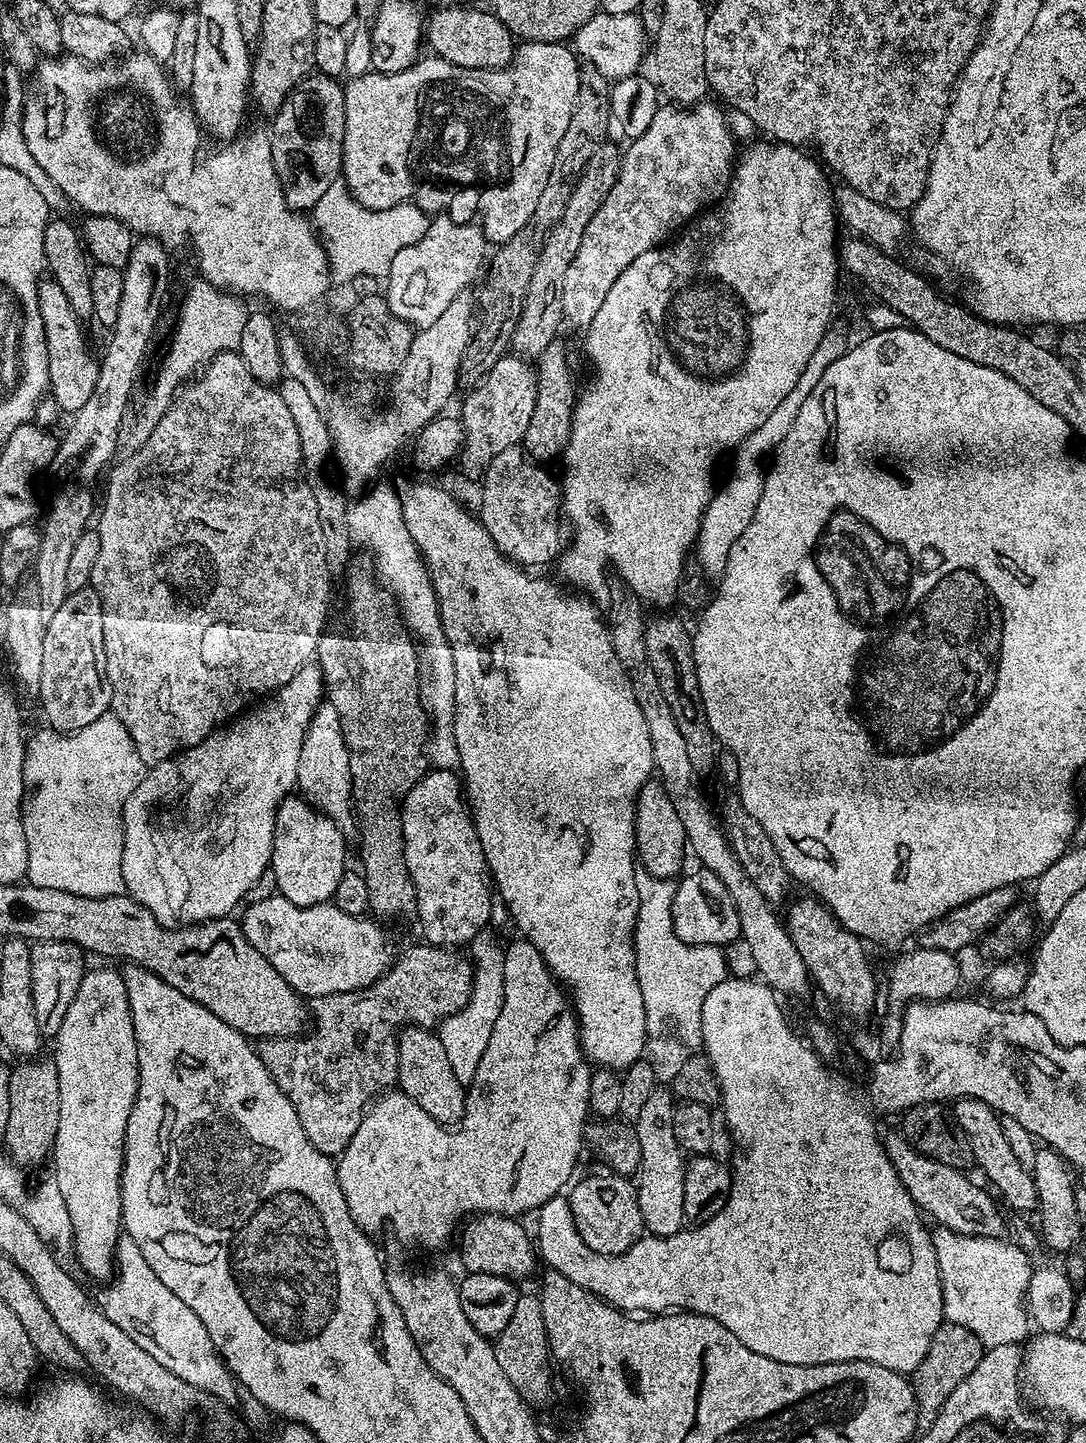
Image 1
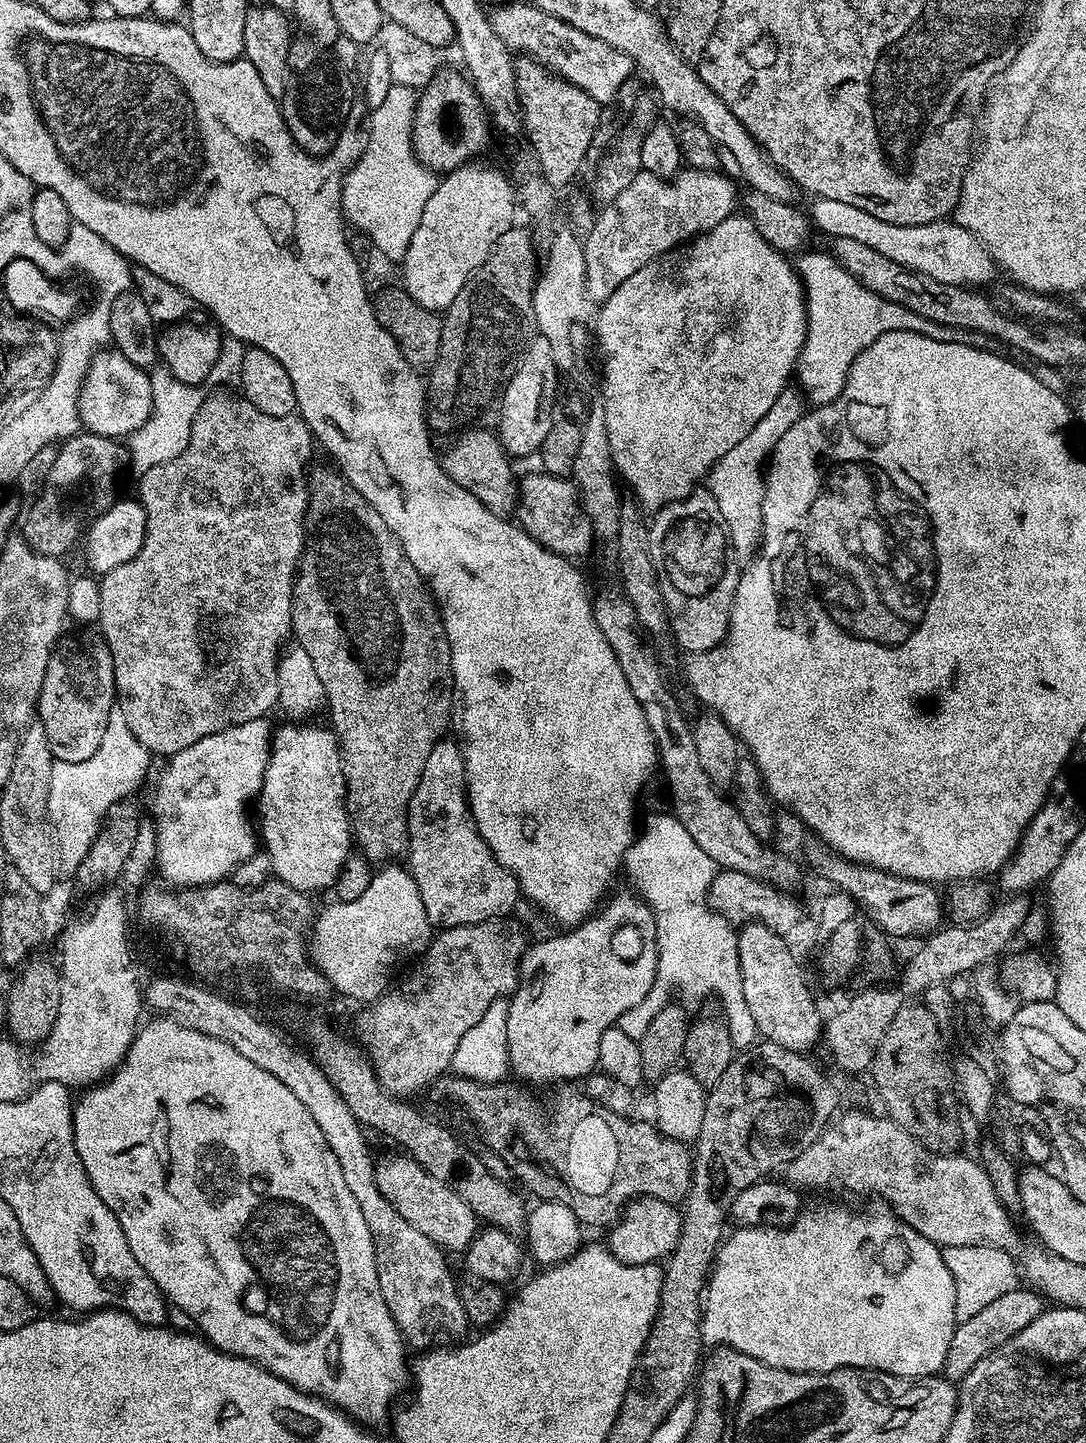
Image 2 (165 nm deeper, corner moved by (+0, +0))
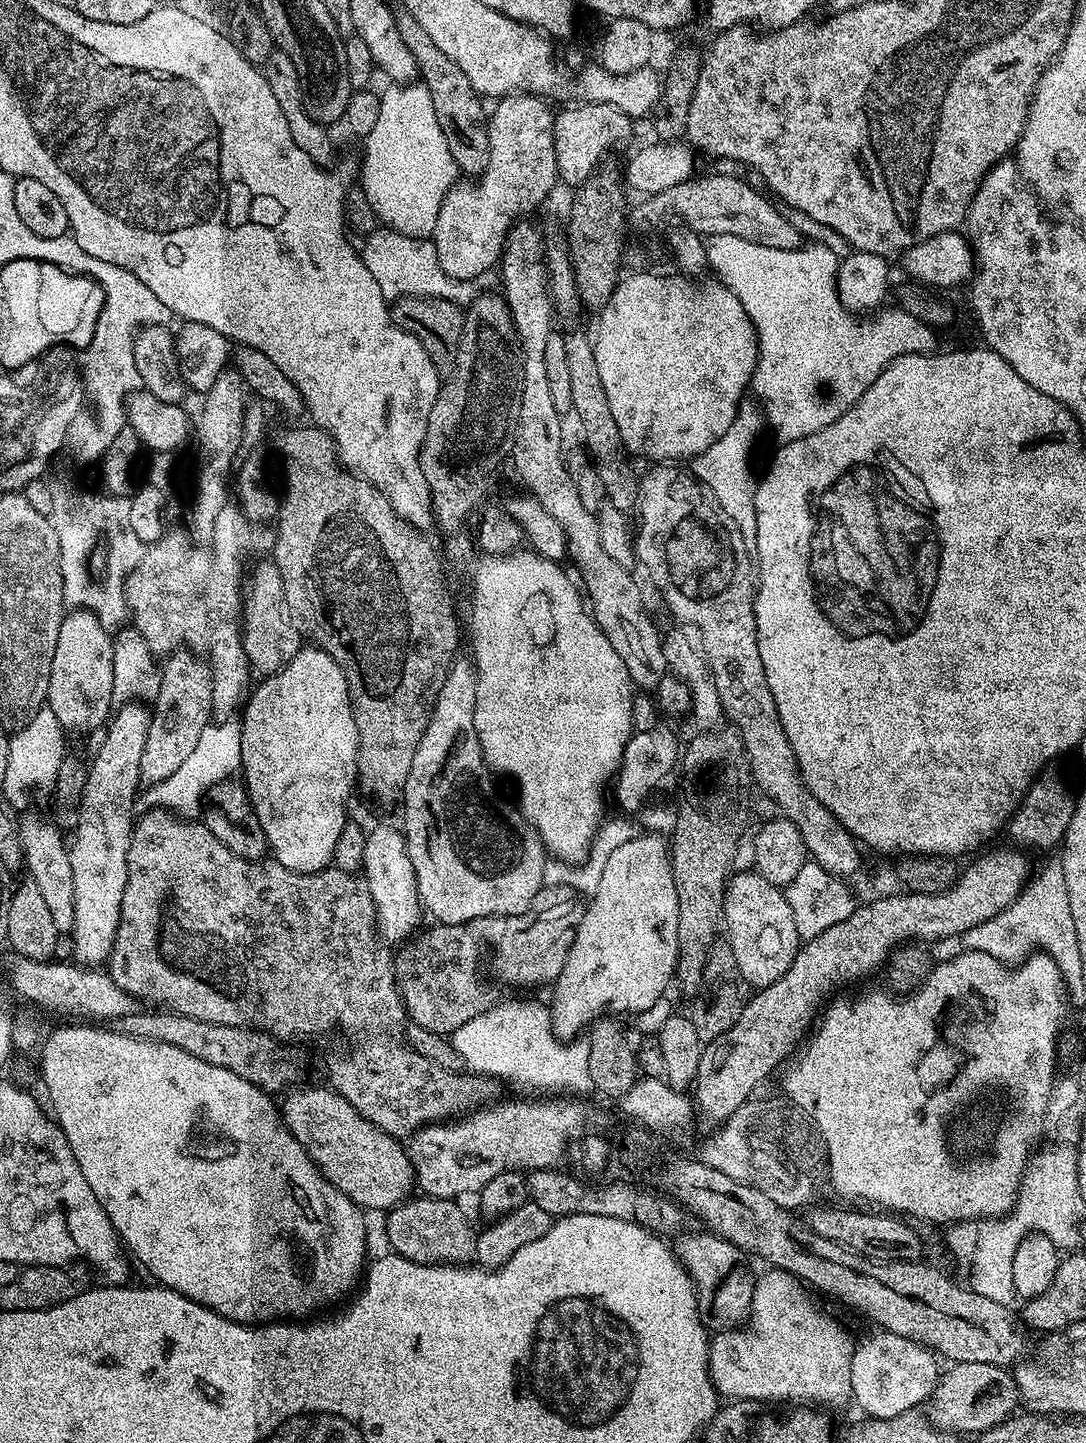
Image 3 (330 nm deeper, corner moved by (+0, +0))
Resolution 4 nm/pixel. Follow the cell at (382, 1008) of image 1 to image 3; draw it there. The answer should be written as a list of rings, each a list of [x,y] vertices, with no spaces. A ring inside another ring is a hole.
[[[567,886],[543,887],[536,901],[522,914],[487,916],[478,922],[478,936],[492,947],[491,975],[512,988],[532,988],[535,984],[551,985],[566,966],[566,954],[584,917],[585,901],[580,893]]]

